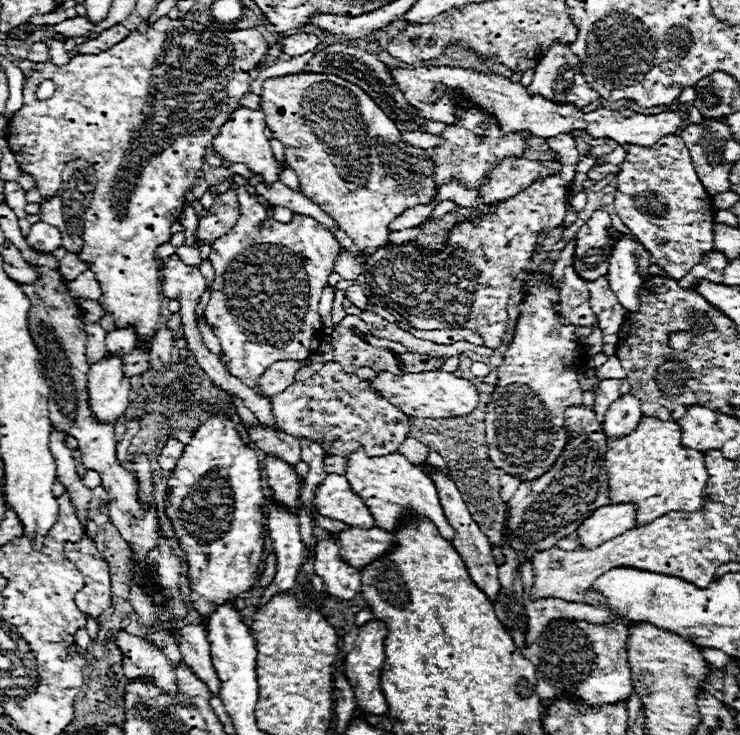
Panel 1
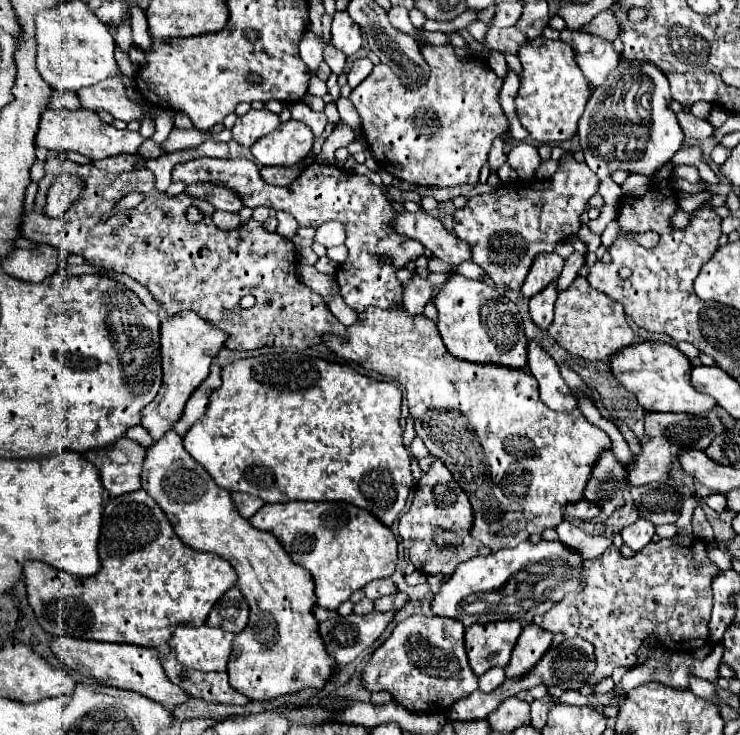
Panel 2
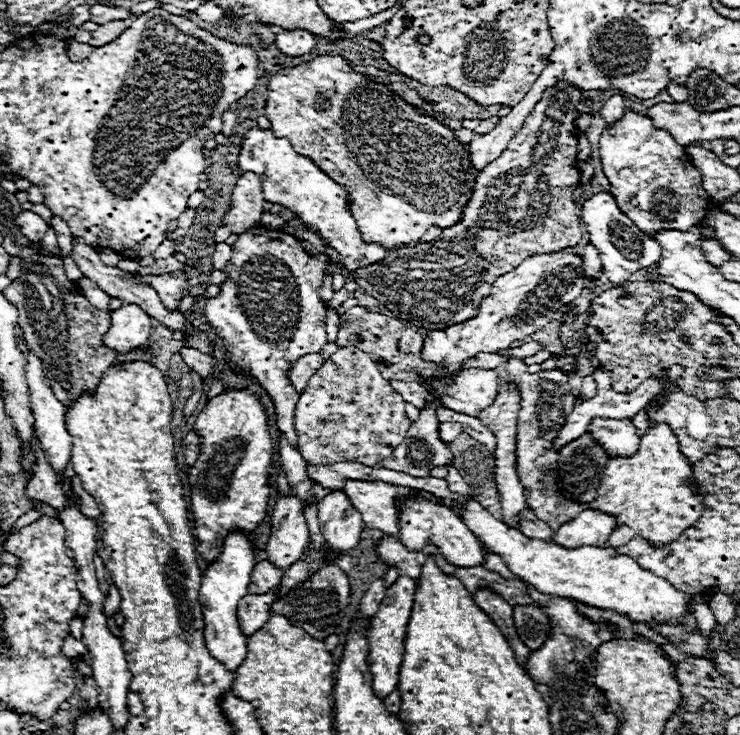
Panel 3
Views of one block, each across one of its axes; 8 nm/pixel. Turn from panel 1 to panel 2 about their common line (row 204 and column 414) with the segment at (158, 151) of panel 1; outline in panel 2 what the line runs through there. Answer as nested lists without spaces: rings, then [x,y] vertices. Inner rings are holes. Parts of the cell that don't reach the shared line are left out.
[[[450,44],[424,46],[422,54],[430,66],[430,78],[422,88],[412,90],[402,86],[402,82],[386,64],[376,64],[372,74],[352,90],[350,102],[360,114],[362,134],[378,166],[390,172],[394,178],[406,180],[416,186],[476,184],[480,168],[488,160],[488,150],[492,146],[492,140],[502,134],[506,134],[506,140],[512,140],[508,134],[508,120],[498,102],[502,80],[478,56],[460,60]]]

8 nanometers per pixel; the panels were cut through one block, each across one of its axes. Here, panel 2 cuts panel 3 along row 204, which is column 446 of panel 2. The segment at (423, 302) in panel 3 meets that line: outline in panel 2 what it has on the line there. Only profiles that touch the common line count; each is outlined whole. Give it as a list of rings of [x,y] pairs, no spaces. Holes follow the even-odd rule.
[[[434,460],[428,472],[422,472],[412,506],[406,514],[402,514],[398,526],[402,544],[410,554],[410,562],[424,574],[444,574],[444,578],[450,578],[460,562],[474,556],[488,556],[490,548],[470,536],[472,520],[474,512],[468,496],[458,486],[450,470],[446,470],[442,460]]]

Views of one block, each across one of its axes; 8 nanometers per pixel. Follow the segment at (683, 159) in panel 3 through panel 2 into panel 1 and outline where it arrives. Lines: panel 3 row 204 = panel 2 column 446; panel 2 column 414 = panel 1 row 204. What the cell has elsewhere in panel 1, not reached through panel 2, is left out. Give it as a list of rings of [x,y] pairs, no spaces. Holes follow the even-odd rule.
[[[668,134],[660,138],[656,146],[624,144],[624,148],[626,158],[616,174],[616,212],[632,236],[652,250],[654,262],[662,266],[670,278],[680,280],[708,250],[714,250],[712,226],[716,208],[712,196],[698,180],[688,148],[680,136]]]

